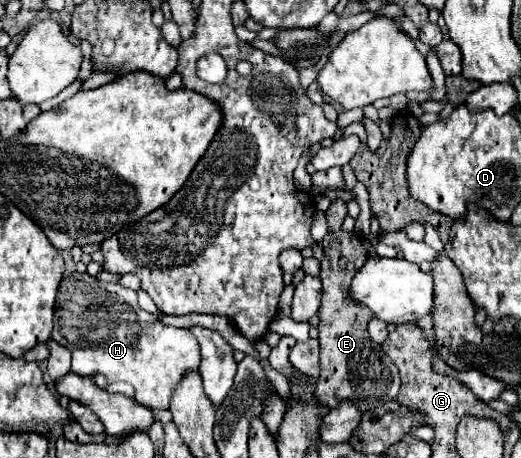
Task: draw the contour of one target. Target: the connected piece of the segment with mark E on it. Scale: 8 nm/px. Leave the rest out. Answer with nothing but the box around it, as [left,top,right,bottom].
[315,201,399,411]

